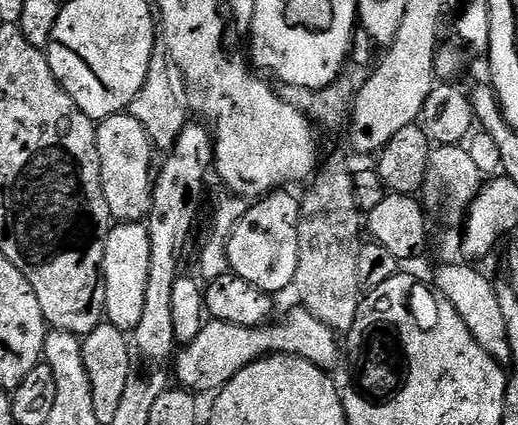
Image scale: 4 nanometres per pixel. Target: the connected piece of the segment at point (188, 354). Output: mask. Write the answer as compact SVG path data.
M295 305L292 311L285 312L279 320L277 319L260 323L257 327L233 325L216 319L204 322L201 333L197 333L193 341L182 344L181 350L174 356L174 378L176 375L183 382L180 384L192 393L215 393L233 377L237 377L241 369L256 363L264 355L301 357L324 369L332 369L331 367L337 366L338 363L340 366L340 336L333 329L329 329L329 325L325 325L323 321L317 321L313 313L309 313L301 305Z

